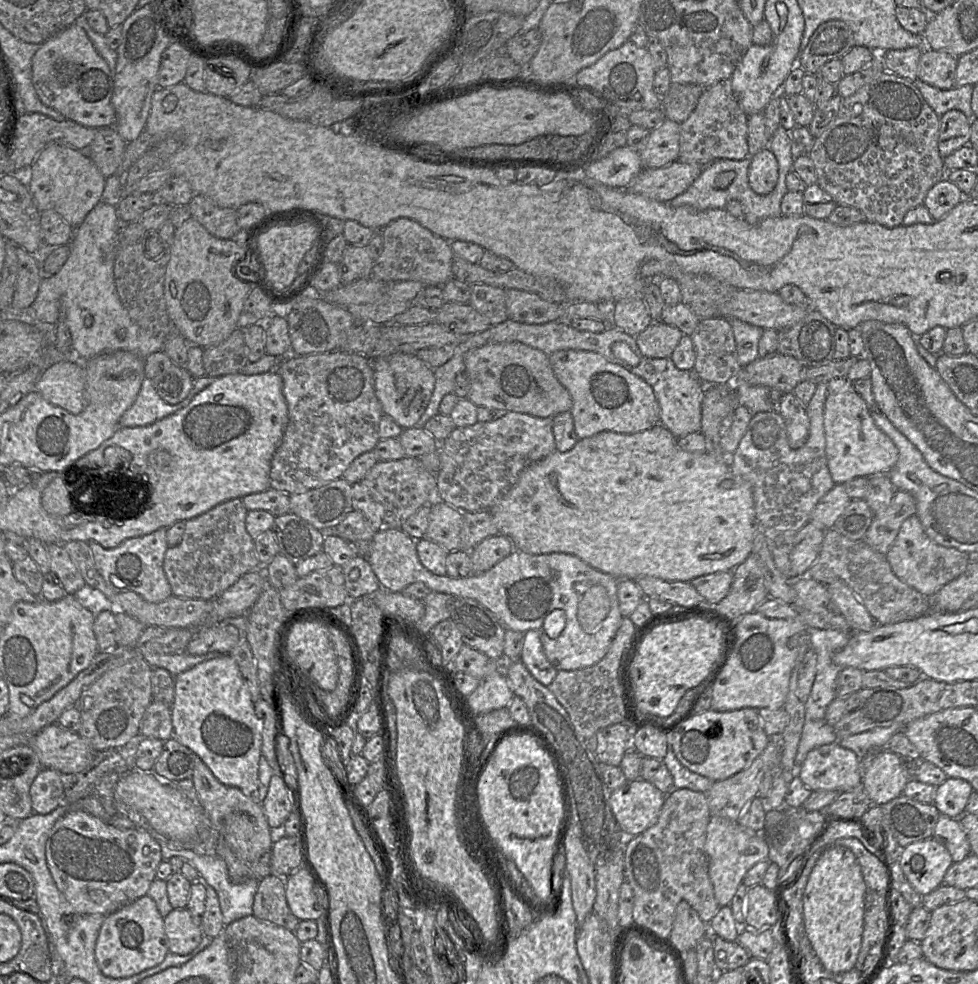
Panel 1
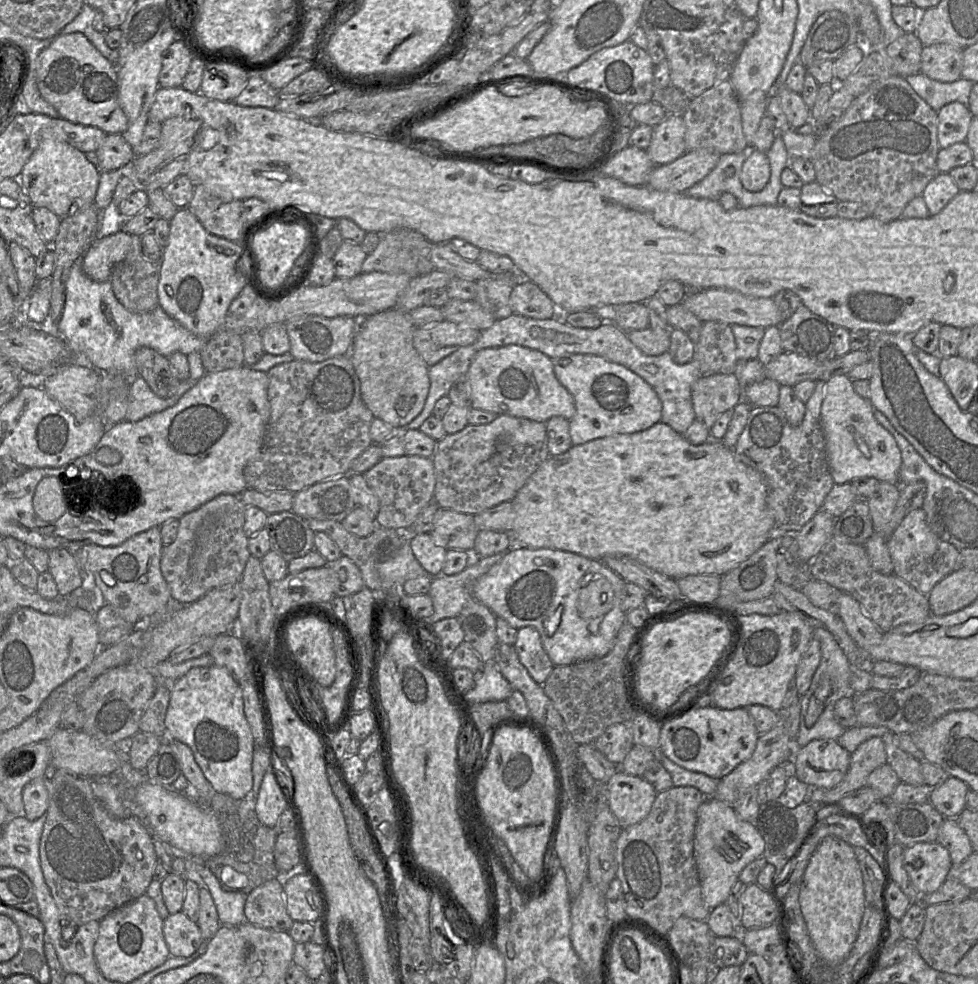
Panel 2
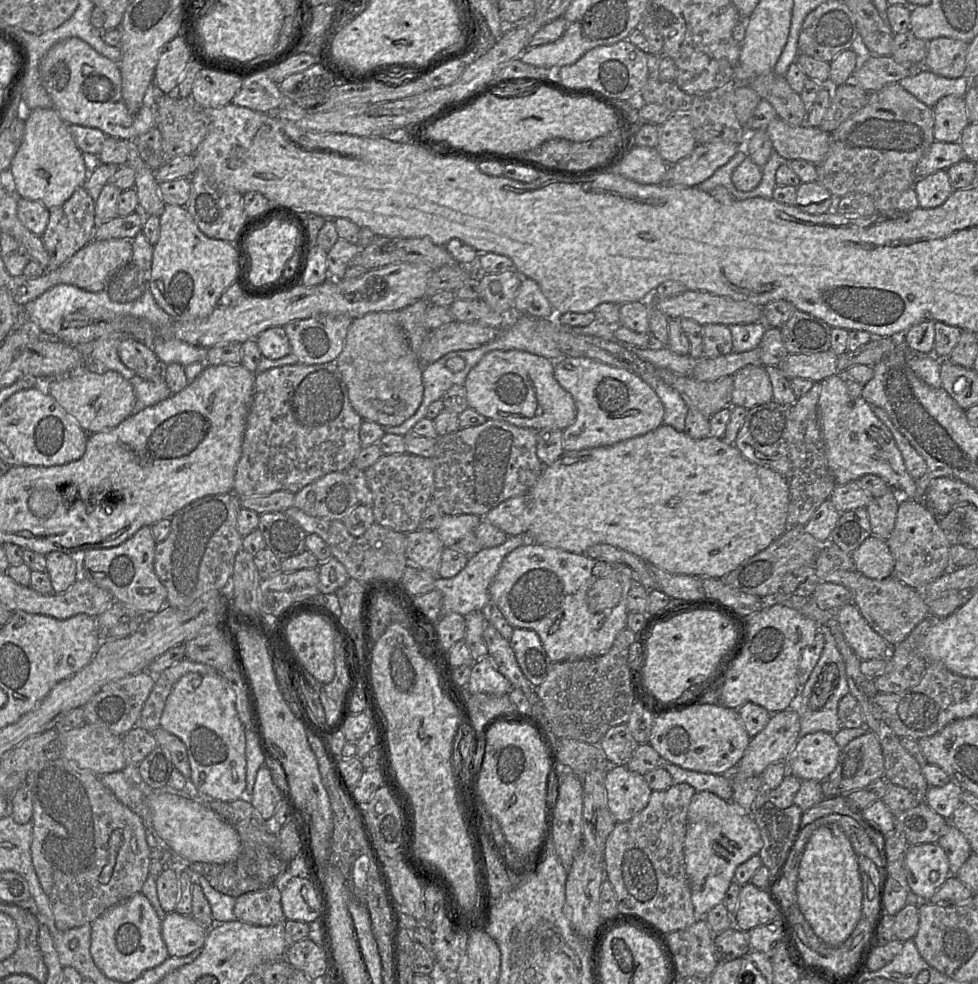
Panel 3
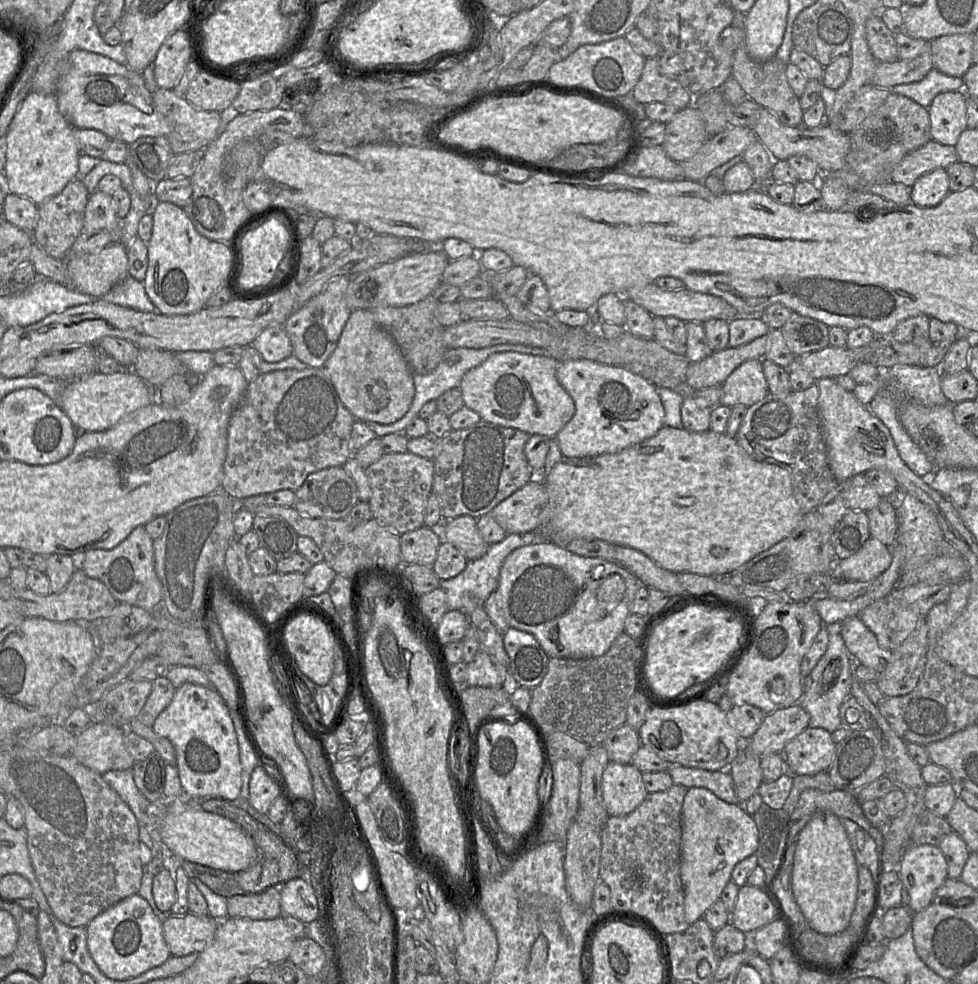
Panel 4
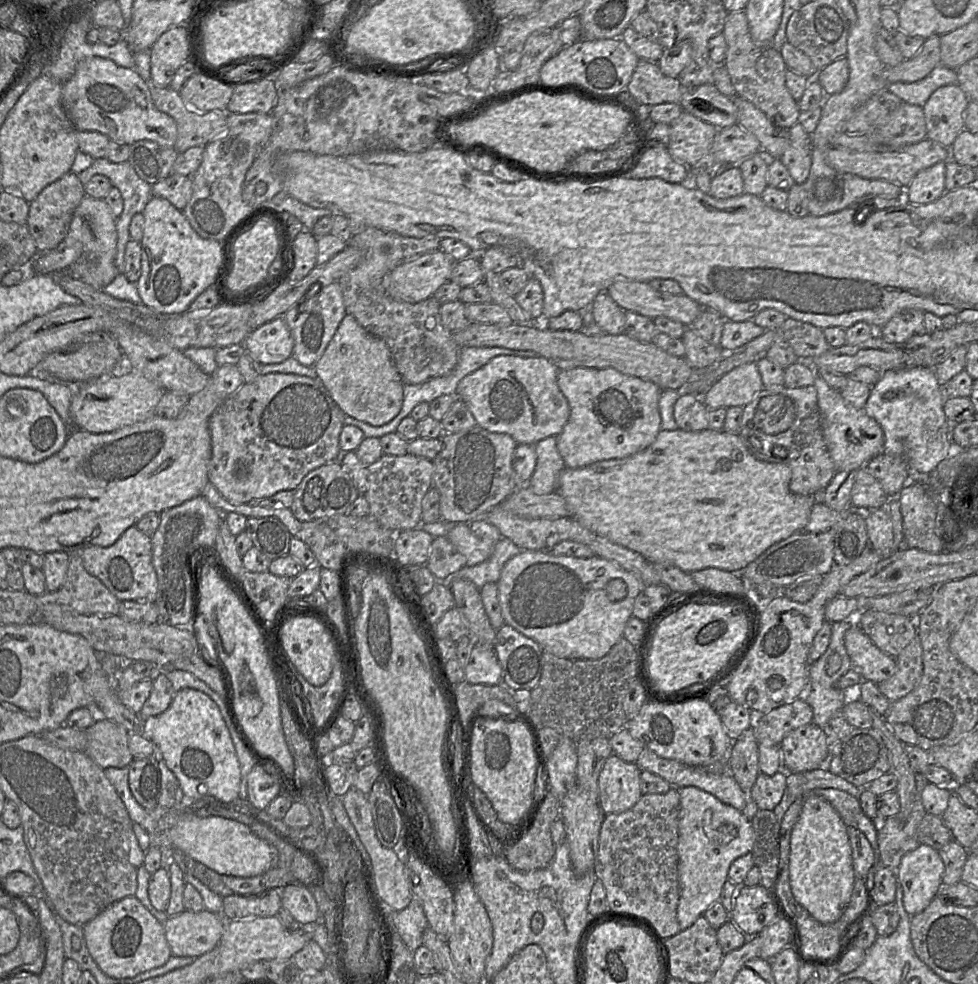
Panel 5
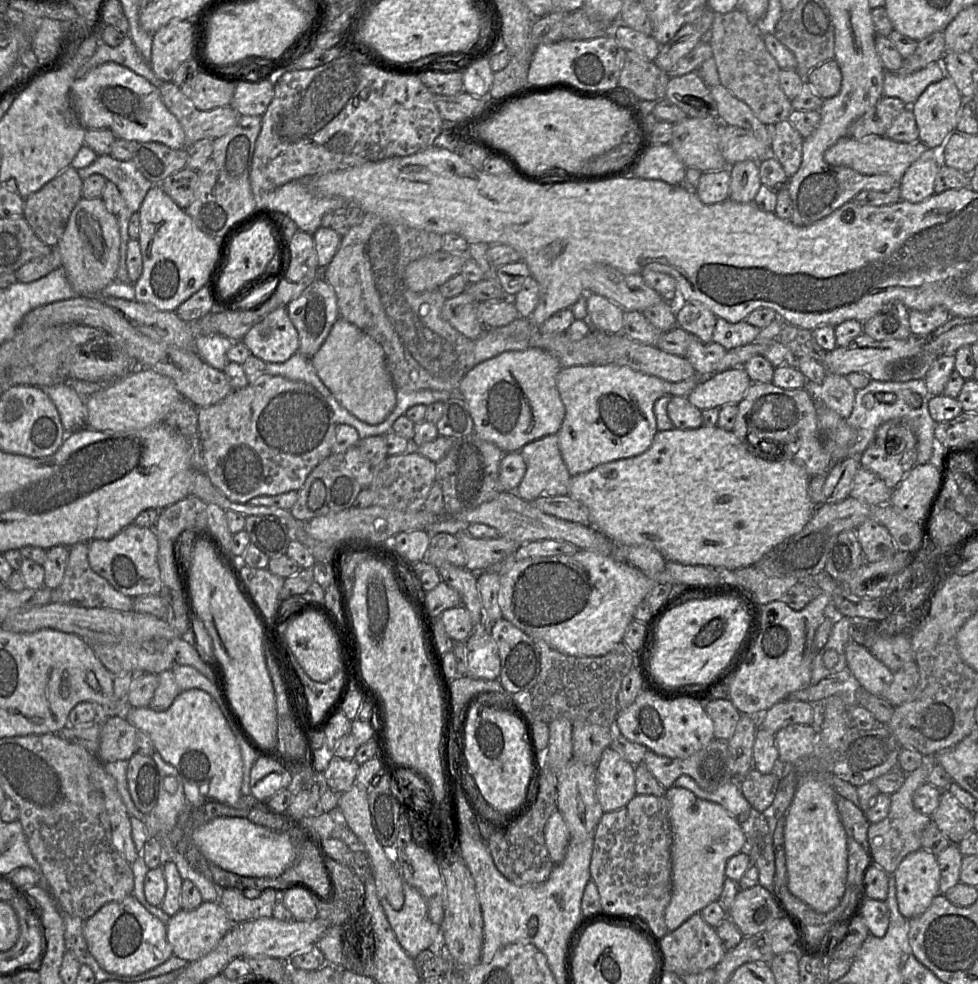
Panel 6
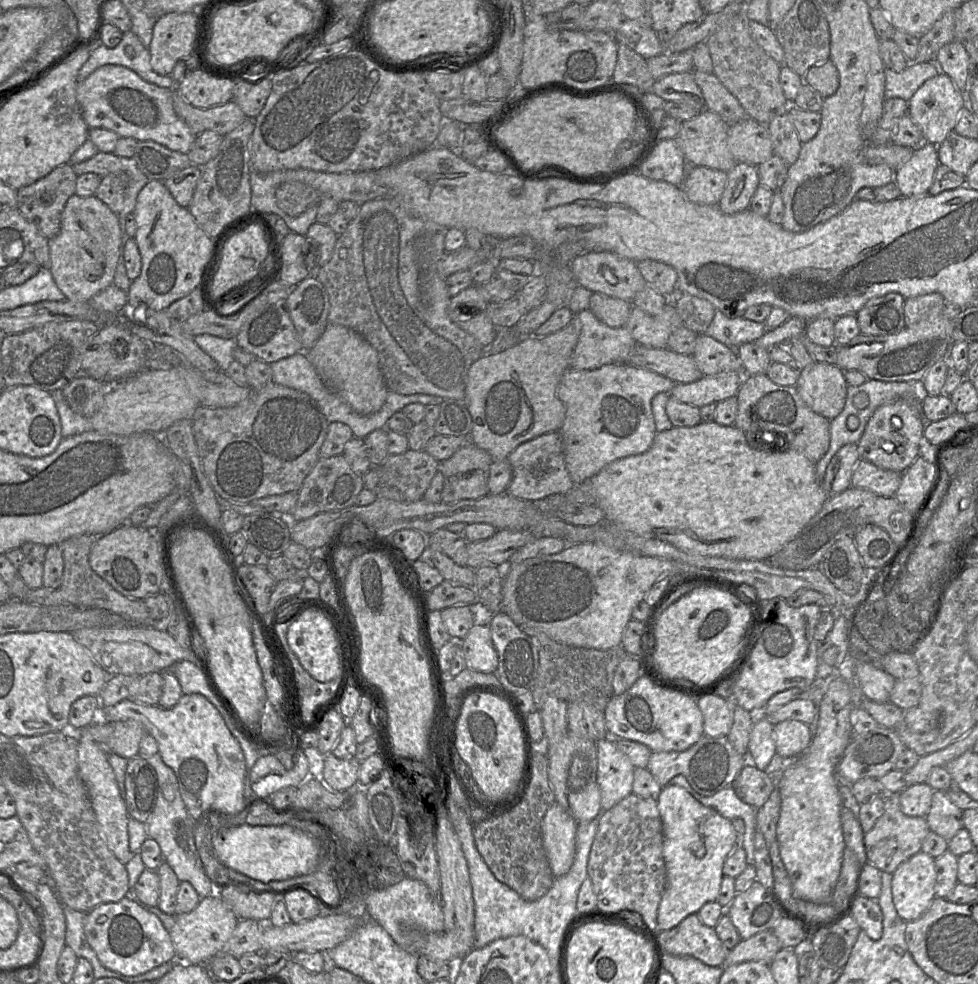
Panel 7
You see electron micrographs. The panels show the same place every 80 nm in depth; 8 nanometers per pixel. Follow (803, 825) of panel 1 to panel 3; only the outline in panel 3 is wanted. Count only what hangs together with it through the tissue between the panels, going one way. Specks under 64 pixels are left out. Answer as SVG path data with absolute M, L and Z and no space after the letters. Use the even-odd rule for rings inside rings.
M770 801L751 813L763 840L763 847L758 855L763 865L769 869L769 879L784 868L788 854L800 832L803 813L797 805L779 809Z

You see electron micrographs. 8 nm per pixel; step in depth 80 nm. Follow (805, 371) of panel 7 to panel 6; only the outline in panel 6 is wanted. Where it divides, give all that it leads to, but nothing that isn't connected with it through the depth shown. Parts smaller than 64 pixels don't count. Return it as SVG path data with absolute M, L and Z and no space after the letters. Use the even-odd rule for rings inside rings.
M827 373L821 384L807 381L806 388L813 400L828 409L833 410L842 418L847 418L852 410L856 389L845 376Z

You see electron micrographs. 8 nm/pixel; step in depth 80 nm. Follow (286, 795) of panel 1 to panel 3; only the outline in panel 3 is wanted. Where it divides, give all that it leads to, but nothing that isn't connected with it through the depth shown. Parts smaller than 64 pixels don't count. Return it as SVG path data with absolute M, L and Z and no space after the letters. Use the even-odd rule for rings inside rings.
M260 767L256 774L250 803L263 819L272 822L276 806L281 800L281 793L275 786L270 774L267 770Z

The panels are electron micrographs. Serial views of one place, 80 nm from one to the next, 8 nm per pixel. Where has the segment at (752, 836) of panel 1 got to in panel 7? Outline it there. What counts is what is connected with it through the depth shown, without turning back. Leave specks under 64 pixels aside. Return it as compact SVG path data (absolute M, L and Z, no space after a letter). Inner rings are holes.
M669 784L662 787L657 805L663 823L663 857L666 887L657 914L657 932L670 930L702 906L717 900L727 856L737 847L731 820L717 810L697 801L684 788Z

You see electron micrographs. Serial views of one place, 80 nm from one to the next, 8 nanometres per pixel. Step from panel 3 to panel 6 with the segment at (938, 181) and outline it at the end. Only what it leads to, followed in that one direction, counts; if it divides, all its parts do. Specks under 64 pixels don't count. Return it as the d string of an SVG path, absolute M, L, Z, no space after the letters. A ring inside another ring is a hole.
M926 149L904 173L899 183L901 199L918 203L935 194L935 178L942 165L940 152Z

